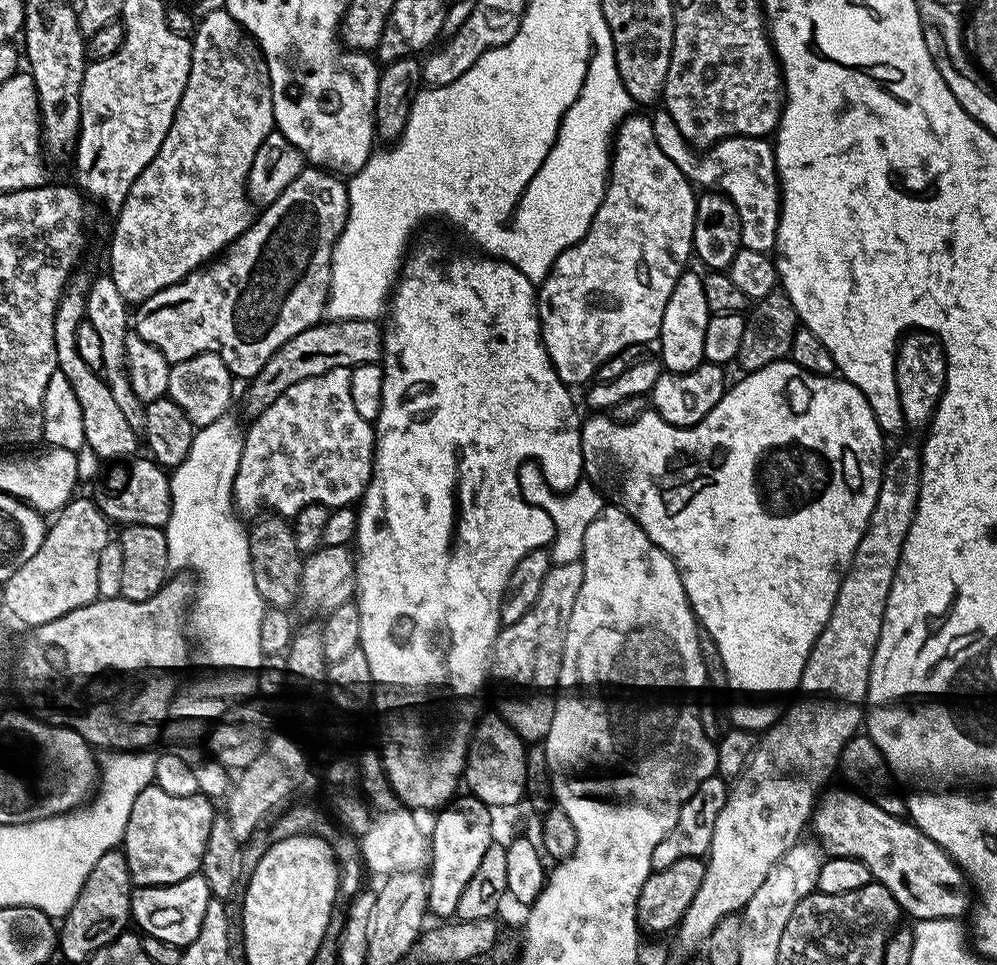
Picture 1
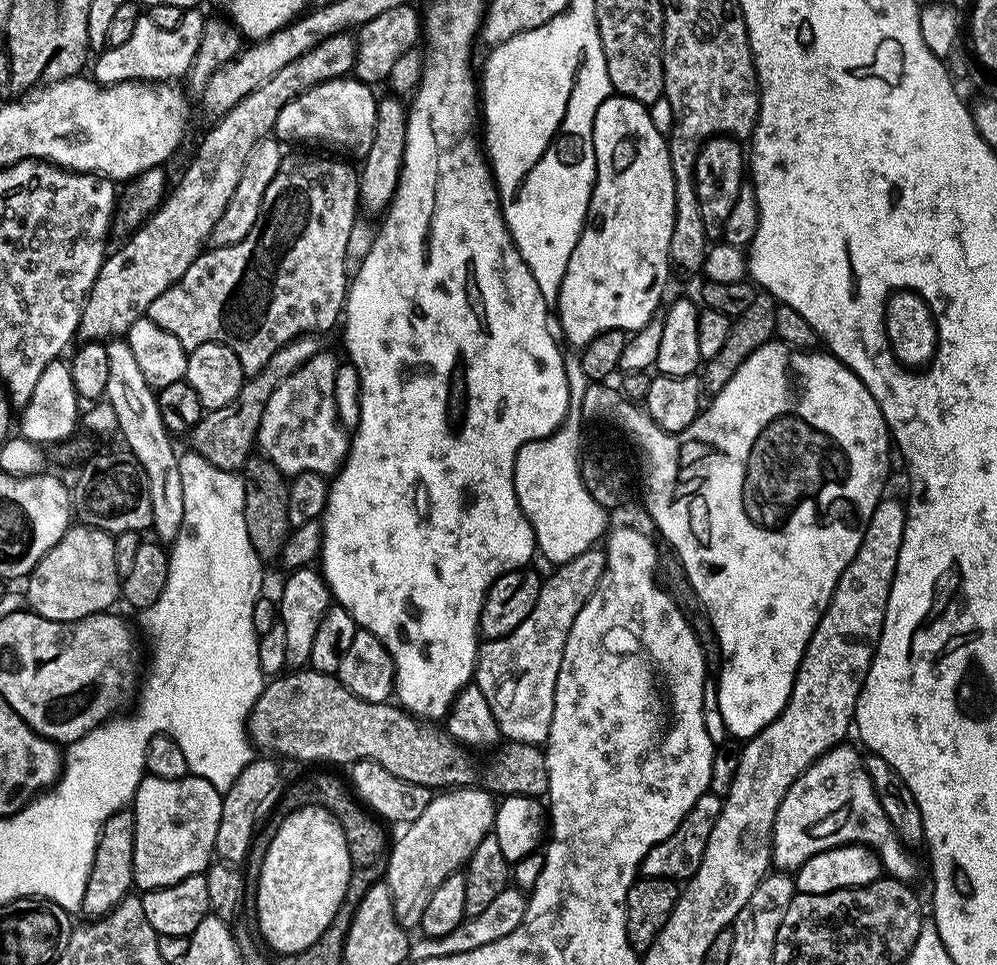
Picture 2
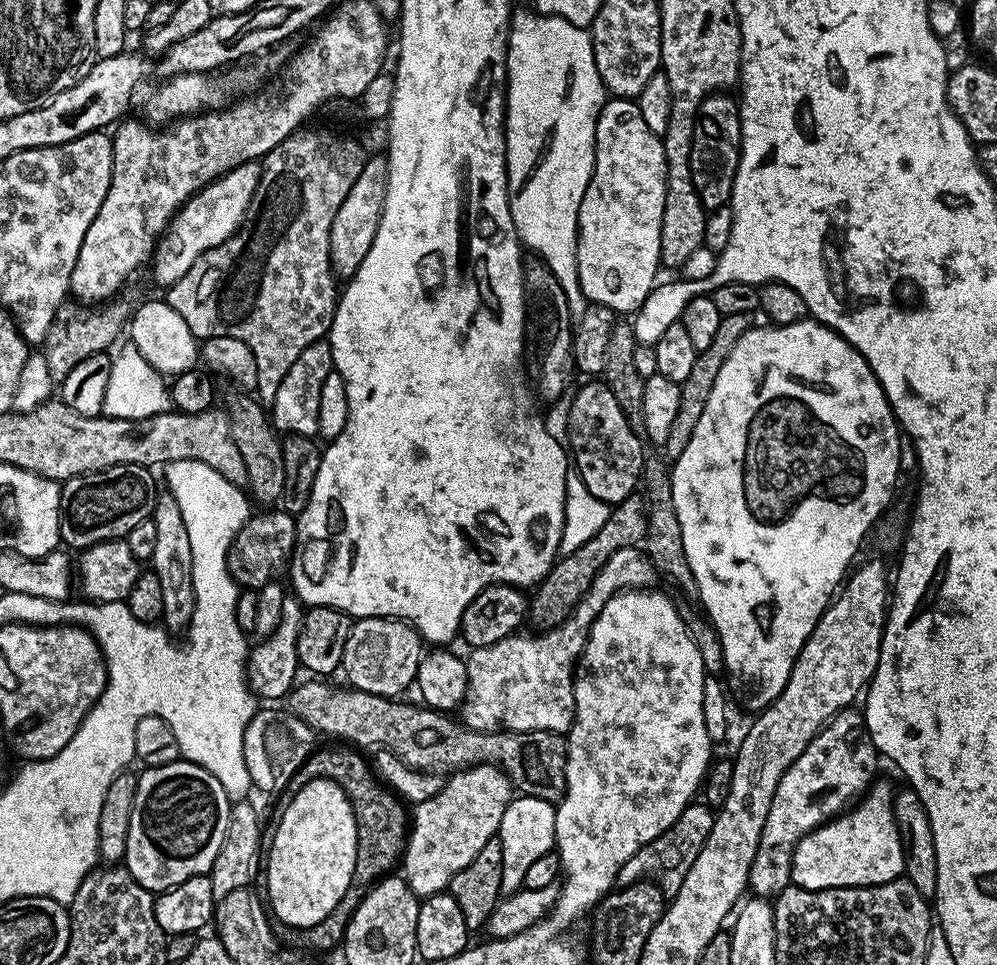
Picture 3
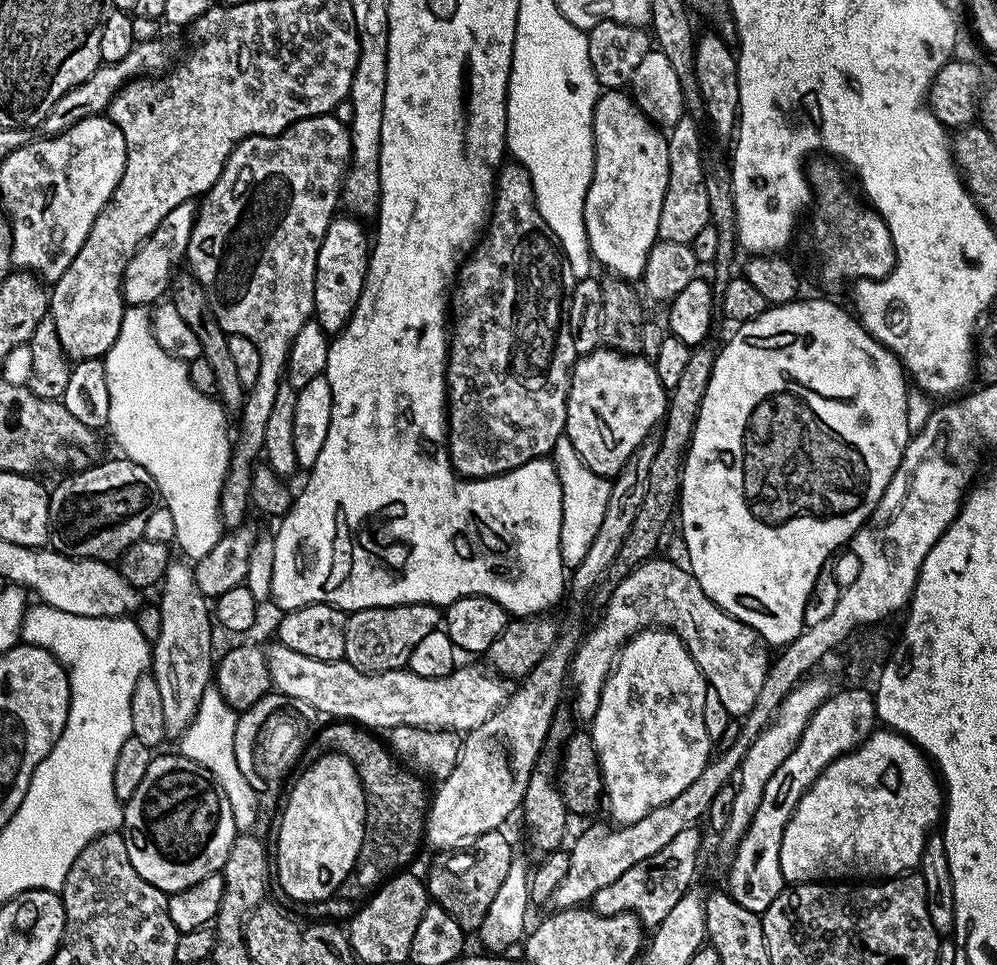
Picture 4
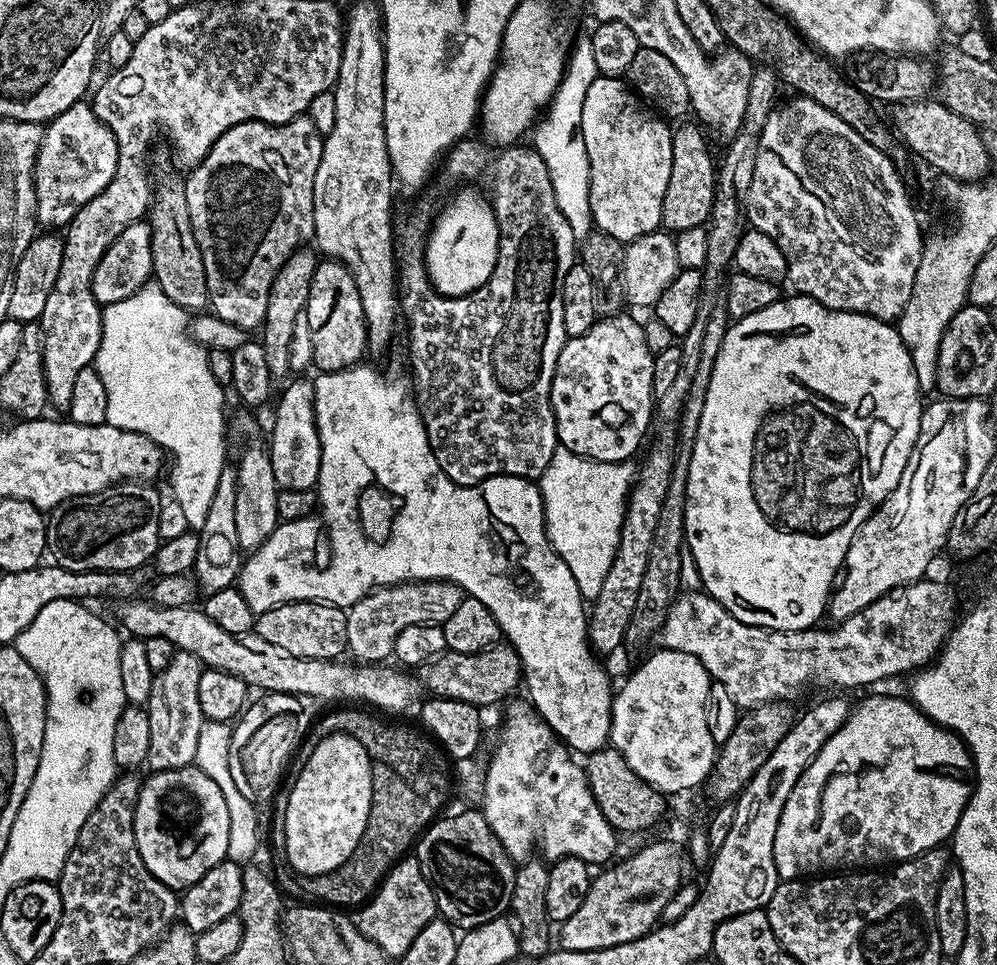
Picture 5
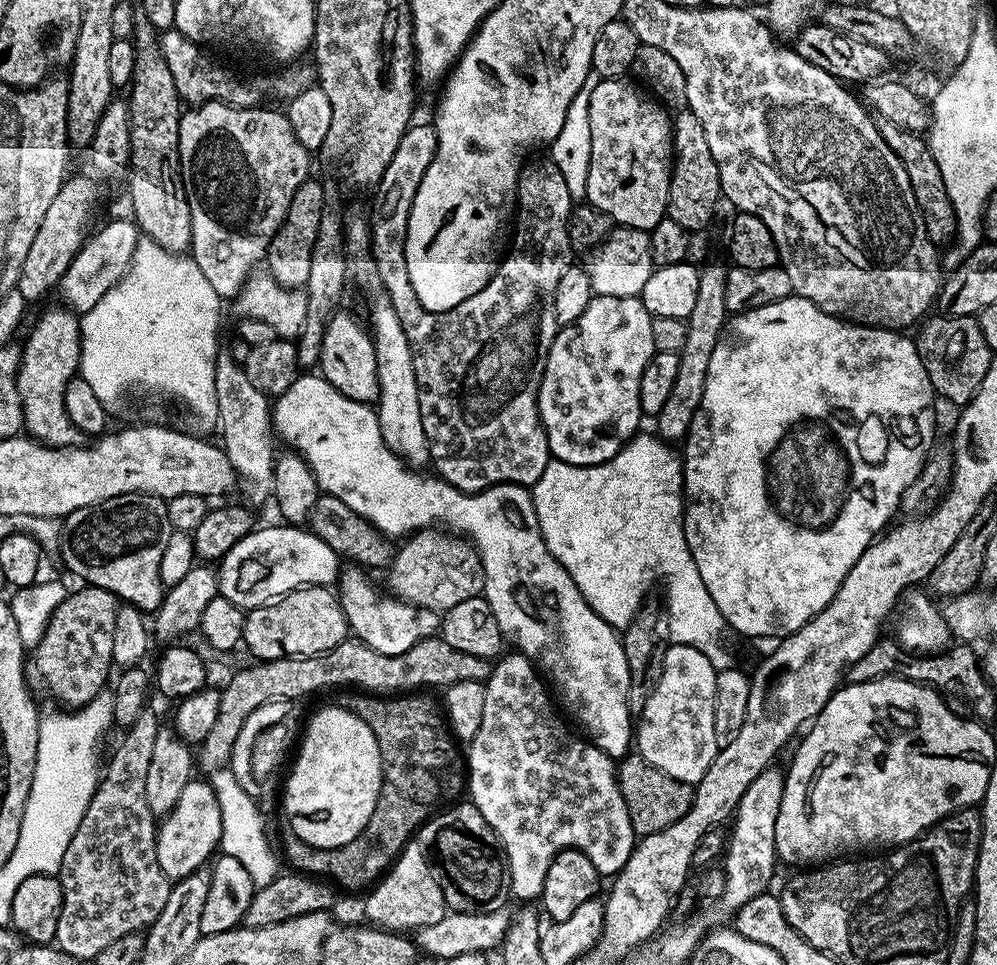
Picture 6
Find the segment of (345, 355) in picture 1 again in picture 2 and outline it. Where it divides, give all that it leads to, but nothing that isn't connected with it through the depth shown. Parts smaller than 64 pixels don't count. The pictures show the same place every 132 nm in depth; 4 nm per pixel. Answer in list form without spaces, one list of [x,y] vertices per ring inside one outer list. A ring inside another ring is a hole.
[[[312,334],[298,336],[291,340],[272,355],[270,362],[266,362],[266,366],[262,366],[262,370],[258,370],[258,374],[245,379],[238,394],[234,394],[234,402],[226,402],[226,406],[218,406],[205,411],[203,418],[192,427],[191,451],[206,458],[206,462],[218,466],[218,470],[239,473],[249,456],[253,455],[256,431],[262,422],[266,402],[270,402],[270,394],[274,394],[274,390],[282,382],[286,382],[286,378],[290,378],[290,374],[294,374],[294,370],[298,370],[306,362],[310,362],[310,358],[314,358],[314,354],[321,351],[322,344],[316,340],[319,339]]]

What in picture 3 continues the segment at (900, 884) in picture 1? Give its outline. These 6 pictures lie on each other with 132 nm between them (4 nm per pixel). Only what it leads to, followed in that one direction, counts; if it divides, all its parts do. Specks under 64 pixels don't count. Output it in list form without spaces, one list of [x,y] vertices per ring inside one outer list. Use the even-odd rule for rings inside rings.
[[[855,707],[843,708],[837,716],[833,716],[812,739],[810,746],[798,754],[790,770],[786,770],[778,782],[778,790],[770,802],[770,814],[766,814],[766,826],[758,842],[758,850],[750,866],[748,882],[757,897],[768,898],[790,887],[792,855],[798,842],[827,820],[841,815],[853,801],[868,791],[877,775],[876,760],[878,753],[868,736],[864,713]]]

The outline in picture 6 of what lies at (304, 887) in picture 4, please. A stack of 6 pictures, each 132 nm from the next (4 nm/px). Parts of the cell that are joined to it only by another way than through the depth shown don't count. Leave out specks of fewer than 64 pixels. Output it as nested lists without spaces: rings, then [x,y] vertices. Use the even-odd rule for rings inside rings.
[[[346,707],[320,708],[309,724],[307,721],[295,756],[292,773],[282,784],[284,816],[292,827],[291,835],[315,848],[351,844],[376,815],[380,786],[384,783],[374,730]]]

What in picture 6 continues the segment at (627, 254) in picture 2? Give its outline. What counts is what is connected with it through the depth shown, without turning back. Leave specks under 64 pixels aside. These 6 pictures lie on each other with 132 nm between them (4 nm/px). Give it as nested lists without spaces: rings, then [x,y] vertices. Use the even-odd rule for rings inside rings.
[[[617,78],[614,80],[601,79],[600,84],[593,83],[591,85],[588,101],[590,102],[590,110],[588,117],[590,118],[590,170],[586,178],[586,200],[597,212],[608,216],[612,222],[625,228],[642,228],[650,230],[654,226],[658,226],[658,222],[665,219],[668,211],[668,181],[670,179],[670,161],[673,159],[672,150],[672,120],[669,113],[651,95],[645,94],[635,83],[631,84],[631,79]]]

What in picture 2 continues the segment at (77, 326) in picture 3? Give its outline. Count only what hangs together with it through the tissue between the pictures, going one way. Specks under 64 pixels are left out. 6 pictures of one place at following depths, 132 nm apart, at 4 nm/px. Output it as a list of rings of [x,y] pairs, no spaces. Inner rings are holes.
[[[351,31],[339,32],[334,34],[330,38],[326,38],[322,42],[318,42],[318,46],[314,46],[310,50],[306,50],[302,55],[297,58],[294,62],[290,62],[286,66],[282,66],[282,70],[278,70],[278,74],[274,74],[266,82],[262,82],[262,86],[258,86],[251,92],[250,95],[244,96],[237,102],[229,112],[224,113],[223,116],[219,117],[215,121],[216,125],[205,134],[200,140],[200,149],[196,152],[196,157],[188,164],[188,169],[180,176],[180,181],[177,182],[176,186],[164,196],[162,203],[152,214],[136,229],[135,232],[131,233],[127,237],[128,240],[124,245],[121,246],[117,252],[109,251],[104,257],[104,265],[102,270],[98,270],[98,278],[94,278],[94,286],[88,292],[88,297],[84,299],[84,309],[80,315],[80,326],[78,329],[78,336],[81,341],[84,342],[107,342],[113,338],[123,337],[128,334],[131,327],[134,326],[134,322],[145,315],[150,306],[150,302],[154,302],[154,298],[158,298],[158,294],[162,294],[167,288],[173,288],[176,283],[182,278],[182,274],[186,274],[186,270],[190,270],[192,263],[201,256],[205,251],[206,245],[209,243],[214,226],[218,226],[218,218],[222,218],[222,214],[226,214],[226,206],[230,206],[230,198],[234,198],[234,190],[238,190],[238,182],[242,182],[242,170],[246,166],[246,162],[250,158],[250,150],[254,150],[254,146],[260,141],[265,139],[275,129],[276,119],[278,114],[282,110],[282,106],[286,106],[296,96],[302,95],[308,88],[318,86],[322,82],[327,80],[338,80],[347,77],[349,73],[356,67],[356,36]]]

